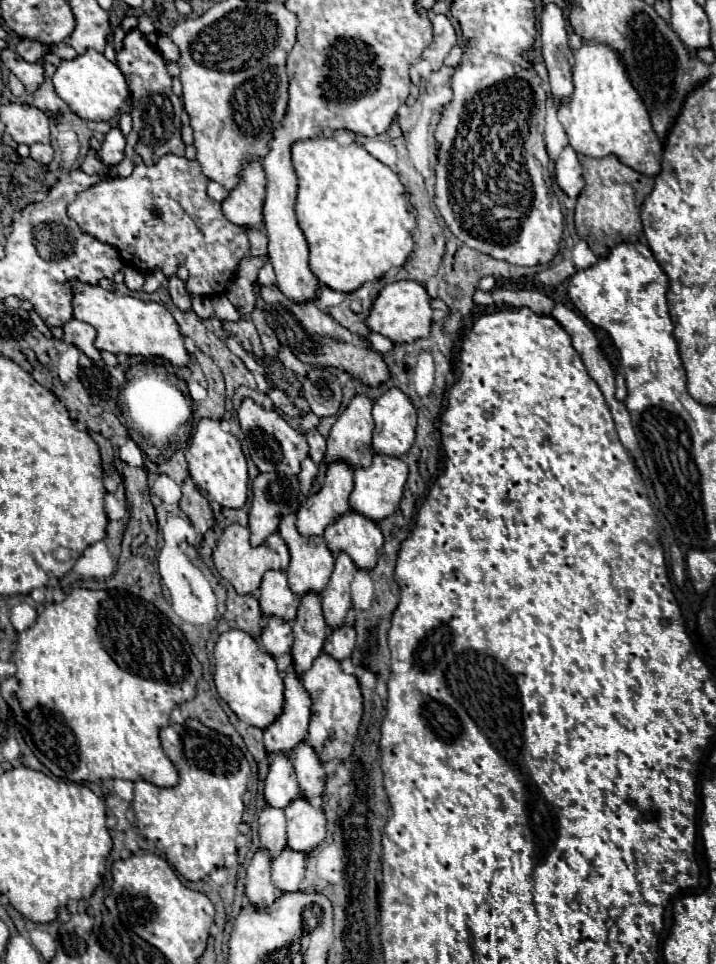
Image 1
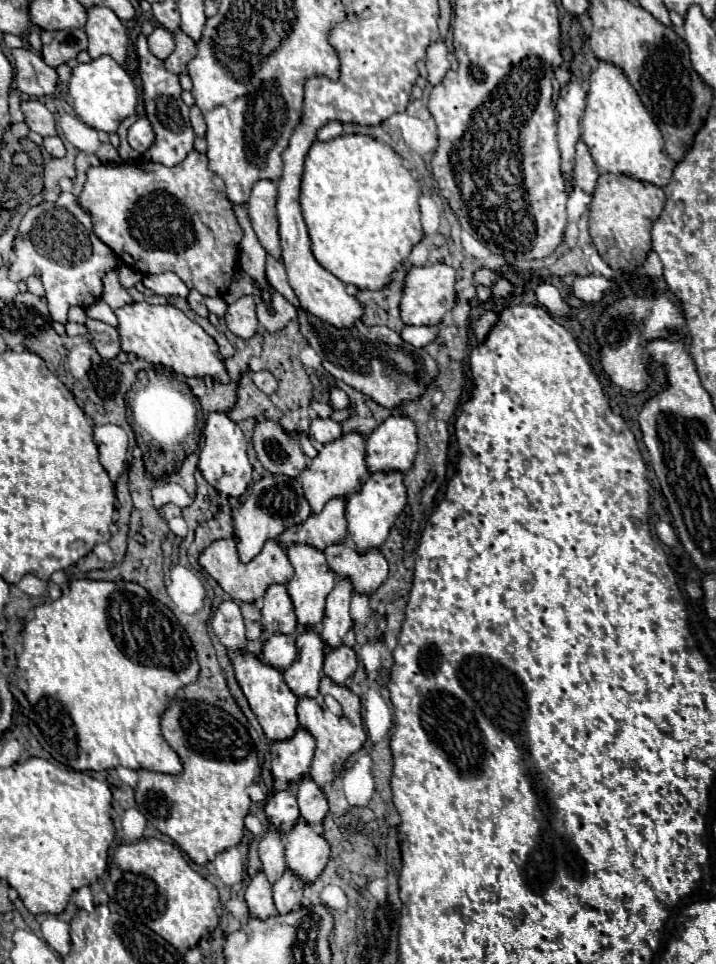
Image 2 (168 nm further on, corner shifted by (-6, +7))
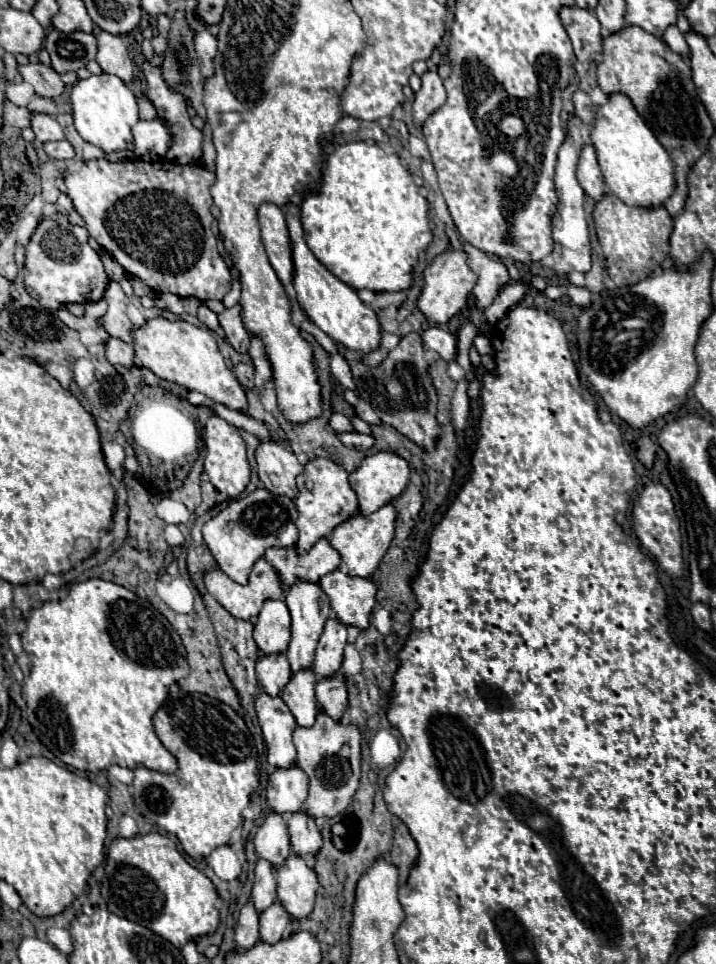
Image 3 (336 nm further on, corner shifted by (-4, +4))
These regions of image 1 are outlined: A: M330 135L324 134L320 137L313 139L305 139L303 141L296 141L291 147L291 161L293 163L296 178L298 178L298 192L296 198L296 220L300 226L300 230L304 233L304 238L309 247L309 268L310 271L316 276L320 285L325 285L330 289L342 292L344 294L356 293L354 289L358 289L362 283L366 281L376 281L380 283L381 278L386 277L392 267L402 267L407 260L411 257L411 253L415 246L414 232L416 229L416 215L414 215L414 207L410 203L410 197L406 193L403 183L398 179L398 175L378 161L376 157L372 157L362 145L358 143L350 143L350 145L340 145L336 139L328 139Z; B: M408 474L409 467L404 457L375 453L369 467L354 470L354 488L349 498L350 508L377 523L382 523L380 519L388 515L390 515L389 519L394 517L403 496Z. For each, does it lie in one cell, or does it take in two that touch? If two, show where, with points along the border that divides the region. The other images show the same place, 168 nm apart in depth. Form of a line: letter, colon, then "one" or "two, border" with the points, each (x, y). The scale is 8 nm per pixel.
A: one
B: one

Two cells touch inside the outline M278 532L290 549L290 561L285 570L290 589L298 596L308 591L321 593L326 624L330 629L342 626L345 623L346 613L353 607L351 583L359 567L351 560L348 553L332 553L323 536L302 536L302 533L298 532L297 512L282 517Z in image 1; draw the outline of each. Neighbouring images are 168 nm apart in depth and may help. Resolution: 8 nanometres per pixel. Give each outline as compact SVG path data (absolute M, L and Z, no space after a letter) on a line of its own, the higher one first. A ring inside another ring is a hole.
M297 512L288 513L282 517L278 526L278 532L290 549L290 561L288 568L285 570L288 579L288 585L298 596L314 591L321 593L326 588L331 573L335 565L335 554L324 540L323 536L302 536L298 532Z
M348 553L335 554L335 565L328 585L321 591L323 615L330 629L342 626L346 613L353 607L351 583L358 568Z

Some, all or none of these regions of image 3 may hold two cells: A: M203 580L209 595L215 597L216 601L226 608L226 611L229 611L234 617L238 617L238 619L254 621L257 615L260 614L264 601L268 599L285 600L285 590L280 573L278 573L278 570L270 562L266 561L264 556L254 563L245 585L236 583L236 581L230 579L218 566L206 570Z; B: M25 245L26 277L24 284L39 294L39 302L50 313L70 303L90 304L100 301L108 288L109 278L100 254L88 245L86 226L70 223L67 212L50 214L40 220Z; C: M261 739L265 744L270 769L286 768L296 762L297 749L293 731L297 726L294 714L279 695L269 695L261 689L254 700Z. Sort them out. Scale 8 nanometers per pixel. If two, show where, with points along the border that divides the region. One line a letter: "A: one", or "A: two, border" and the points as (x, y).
A: one
B: one
C: one

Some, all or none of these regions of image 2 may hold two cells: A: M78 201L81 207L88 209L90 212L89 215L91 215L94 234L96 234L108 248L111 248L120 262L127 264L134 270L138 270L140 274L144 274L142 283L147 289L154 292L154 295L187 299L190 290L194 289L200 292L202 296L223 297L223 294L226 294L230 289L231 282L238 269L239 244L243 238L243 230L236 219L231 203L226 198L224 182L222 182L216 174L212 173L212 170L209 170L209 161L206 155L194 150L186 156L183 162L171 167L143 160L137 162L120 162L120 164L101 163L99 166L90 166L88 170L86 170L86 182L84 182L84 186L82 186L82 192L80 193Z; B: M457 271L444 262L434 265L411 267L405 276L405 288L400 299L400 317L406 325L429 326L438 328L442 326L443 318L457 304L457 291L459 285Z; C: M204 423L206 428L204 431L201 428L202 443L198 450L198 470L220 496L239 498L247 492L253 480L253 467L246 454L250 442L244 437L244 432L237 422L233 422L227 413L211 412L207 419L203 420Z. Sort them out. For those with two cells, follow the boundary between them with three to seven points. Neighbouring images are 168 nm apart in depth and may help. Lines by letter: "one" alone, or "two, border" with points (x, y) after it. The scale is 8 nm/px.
A: two, border (144, 275), (146, 273), (157, 274), (164, 271), (172, 271), (191, 288)
B: one
C: one

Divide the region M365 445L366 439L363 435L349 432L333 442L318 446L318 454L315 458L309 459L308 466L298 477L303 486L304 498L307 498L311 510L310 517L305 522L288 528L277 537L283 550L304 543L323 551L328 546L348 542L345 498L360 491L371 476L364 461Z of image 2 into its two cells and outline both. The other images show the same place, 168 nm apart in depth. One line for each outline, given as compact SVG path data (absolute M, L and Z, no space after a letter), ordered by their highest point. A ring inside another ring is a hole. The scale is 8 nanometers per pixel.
M349 432L341 435L333 442L318 446L318 454L309 459L309 464L299 474L298 479L303 486L304 498L307 498L311 514L318 514L332 498L348 498L356 491L360 491L363 484L368 481L371 473L368 472L364 461L366 439L358 432Z
M332 498L320 513L310 514L305 522L288 528L277 537L280 547L287 550L304 543L323 551L328 546L348 542L345 511L345 499Z

